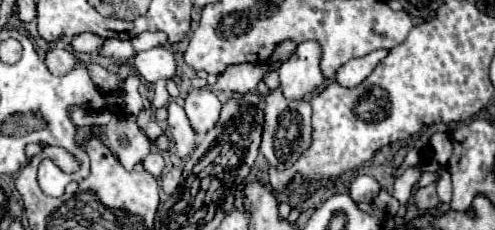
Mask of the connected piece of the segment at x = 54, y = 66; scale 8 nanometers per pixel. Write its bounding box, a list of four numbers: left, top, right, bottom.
[45,47,77,75]

